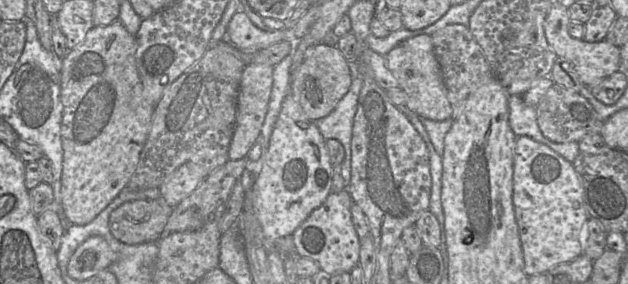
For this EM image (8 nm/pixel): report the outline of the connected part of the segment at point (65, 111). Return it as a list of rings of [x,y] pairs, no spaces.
[[[116,20],[107,26],[93,26],[84,41],[76,48],[69,50],[60,65],[62,103],[61,143],[63,148],[62,174],[61,174],[61,208],[68,223],[72,225],[86,225],[90,223],[102,210],[104,210],[125,188],[137,168],[140,153],[147,140],[155,106],[146,98],[146,91],[136,67],[137,40],[125,27]]]

